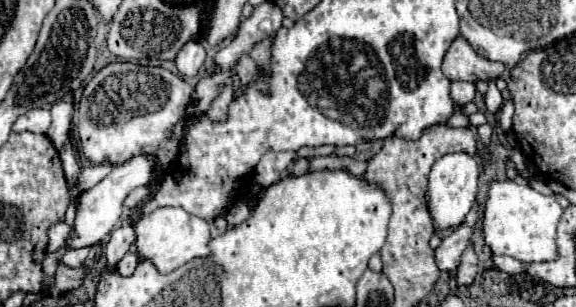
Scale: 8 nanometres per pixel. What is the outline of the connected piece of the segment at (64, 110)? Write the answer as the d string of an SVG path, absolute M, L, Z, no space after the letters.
M59 101L51 107L51 115L53 115L53 123L47 131L47 137L53 141L53 145L61 151L63 149L63 143L65 143L65 137L71 129L71 113L73 113L73 105L71 103L65 103L65 101Z

